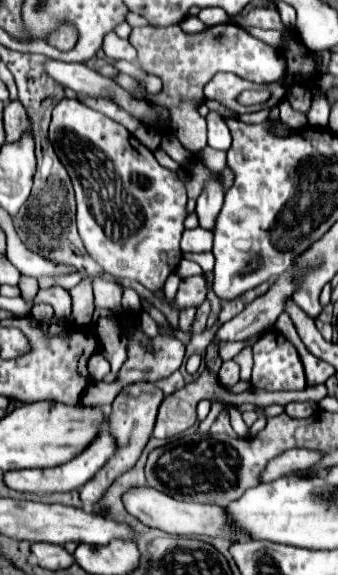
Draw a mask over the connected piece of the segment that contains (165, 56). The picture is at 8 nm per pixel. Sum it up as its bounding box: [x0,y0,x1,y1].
[129,24,285,168]

